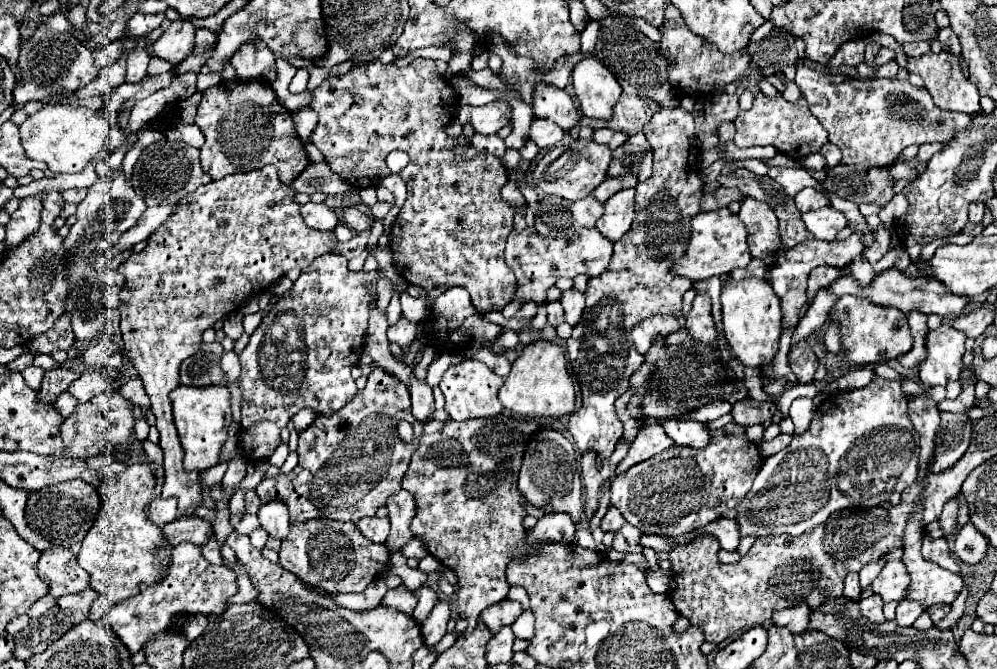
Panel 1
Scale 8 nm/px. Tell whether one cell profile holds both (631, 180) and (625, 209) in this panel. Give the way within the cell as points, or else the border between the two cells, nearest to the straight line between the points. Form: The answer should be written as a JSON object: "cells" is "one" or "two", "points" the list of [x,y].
{"cells":"two","points":[[604,204],[605,201],[607,201],[607,199],[610,199],[613,195],[615,195],[615,193],[618,193],[623,189],[635,188]]}

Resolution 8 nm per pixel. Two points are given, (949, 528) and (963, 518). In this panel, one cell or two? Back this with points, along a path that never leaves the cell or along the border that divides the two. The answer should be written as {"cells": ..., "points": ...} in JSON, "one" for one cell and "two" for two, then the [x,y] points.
{"cells":"two","points":[[956,497],[956,499],[958,499],[960,503],[957,517],[959,528]]}

